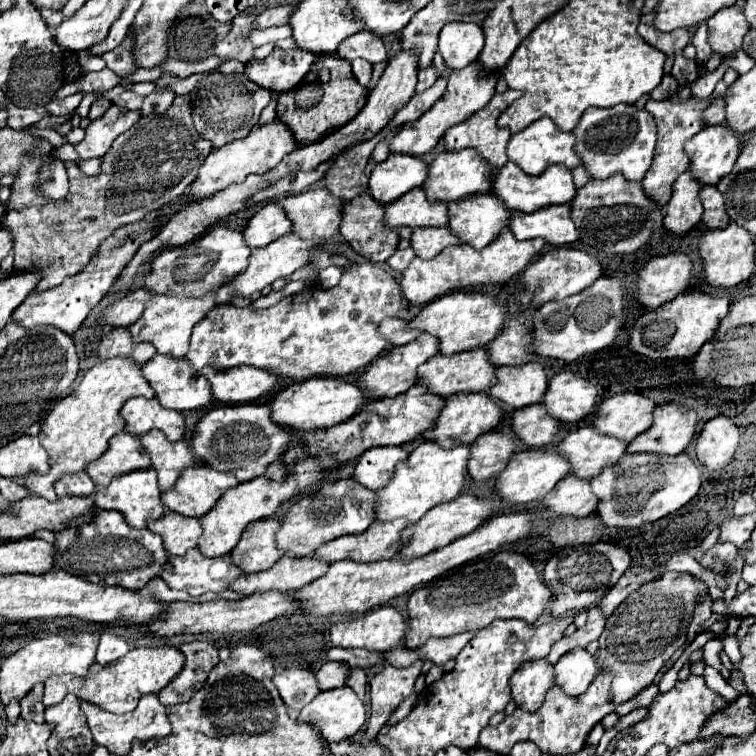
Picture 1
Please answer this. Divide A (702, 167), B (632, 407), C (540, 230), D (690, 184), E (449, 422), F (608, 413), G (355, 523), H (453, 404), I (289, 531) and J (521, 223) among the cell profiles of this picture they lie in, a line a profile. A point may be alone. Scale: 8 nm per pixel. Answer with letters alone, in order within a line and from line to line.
A
B F
C J
D
E H
G I

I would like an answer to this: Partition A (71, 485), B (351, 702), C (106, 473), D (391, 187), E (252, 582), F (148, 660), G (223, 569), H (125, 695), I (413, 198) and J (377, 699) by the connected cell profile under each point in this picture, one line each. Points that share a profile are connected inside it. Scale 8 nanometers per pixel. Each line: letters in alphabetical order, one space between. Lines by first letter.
A
B
C
D
E
F H
G
I
J

